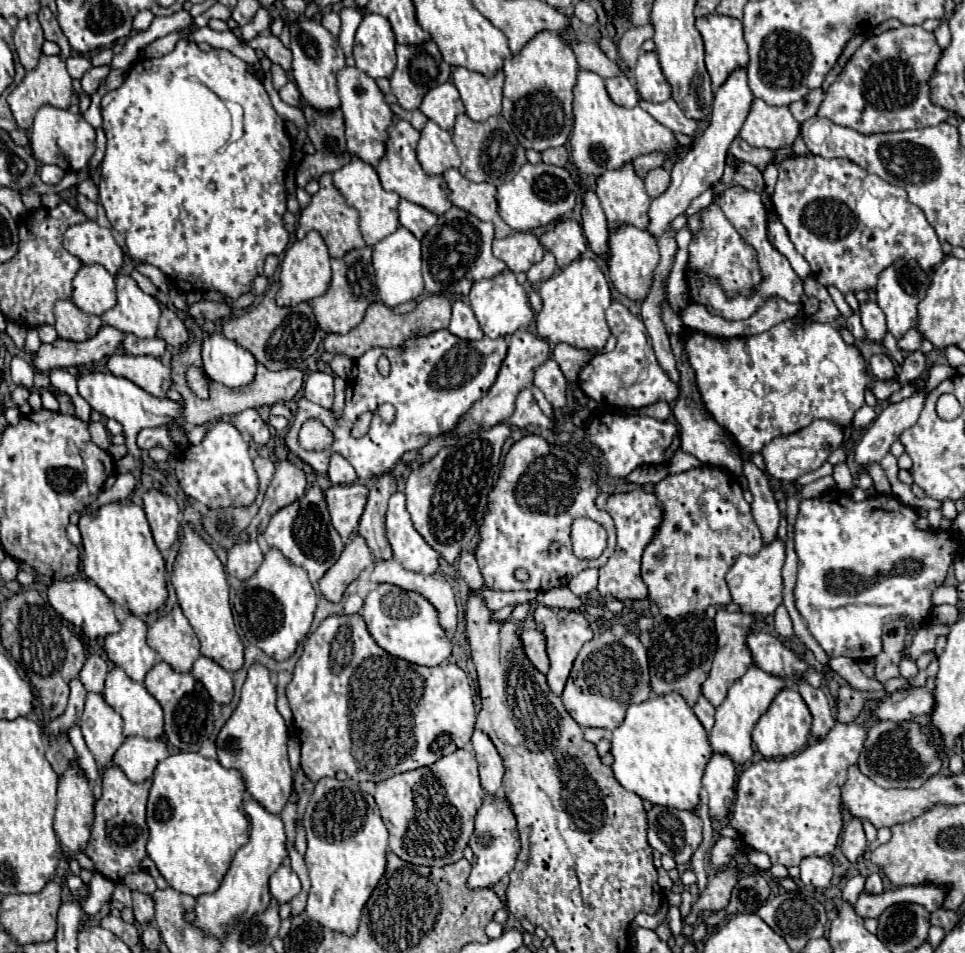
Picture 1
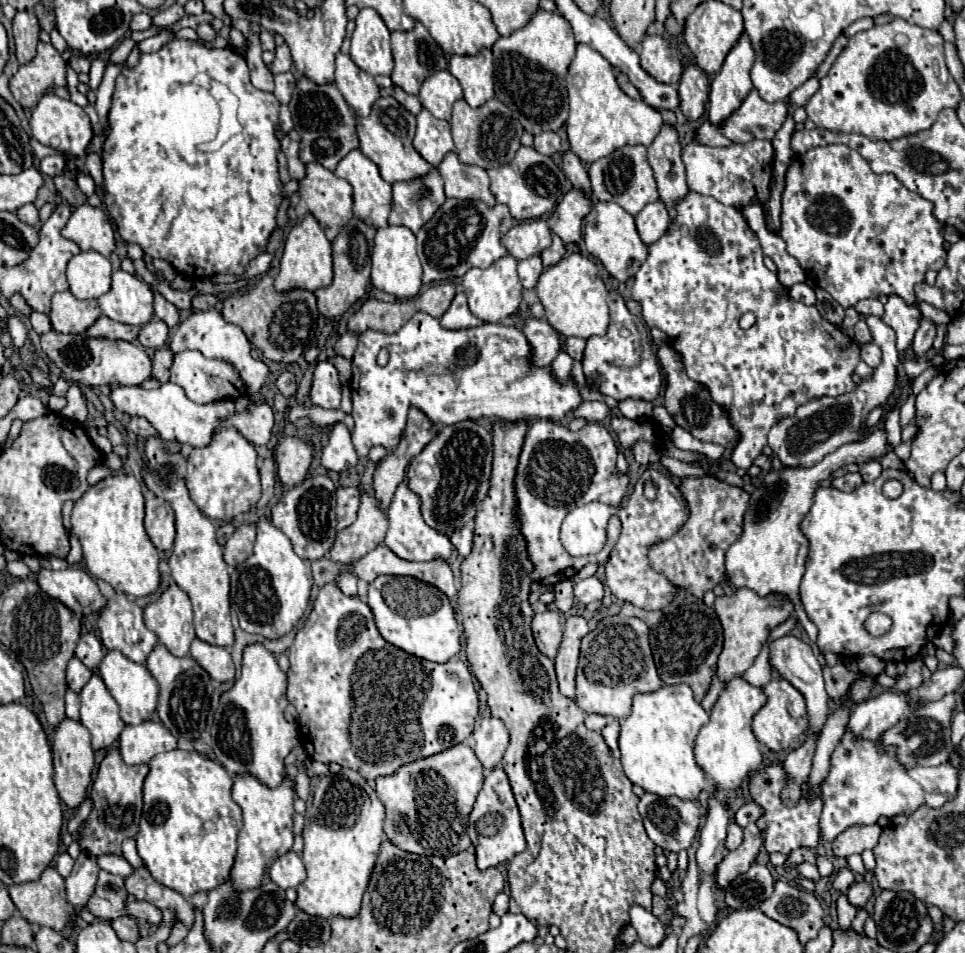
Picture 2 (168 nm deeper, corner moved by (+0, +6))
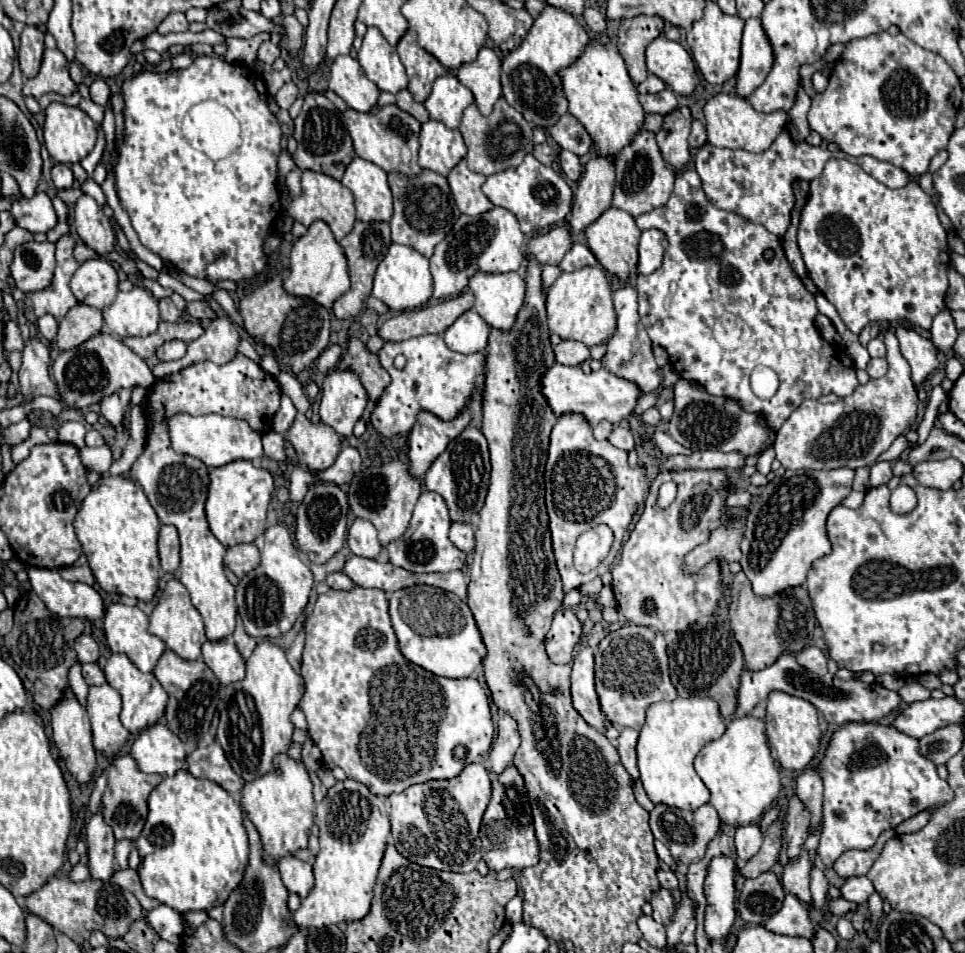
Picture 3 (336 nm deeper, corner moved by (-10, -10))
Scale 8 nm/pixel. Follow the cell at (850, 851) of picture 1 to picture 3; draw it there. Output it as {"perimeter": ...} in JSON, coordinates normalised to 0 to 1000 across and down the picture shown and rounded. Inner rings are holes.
{"perimeter":[[[918,871],[904,890],[899,892],[877,892],[866,905],[864,905],[864,913],[868,915],[868,919],[873,921],[881,921],[881,919],[897,919],[902,909],[906,907],[906,902],[912,898],[916,886],[926,879],[928,873],[926,871]]]}

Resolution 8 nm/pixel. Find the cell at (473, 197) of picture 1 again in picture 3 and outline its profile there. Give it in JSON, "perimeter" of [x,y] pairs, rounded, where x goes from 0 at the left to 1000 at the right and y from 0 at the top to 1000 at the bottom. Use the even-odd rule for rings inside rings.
{"perimeter":[[[479,168],[477,172],[473,172],[466,178],[464,193],[466,193],[468,206],[473,210],[473,216],[479,225],[493,227],[493,225],[502,225],[508,218],[512,218],[512,214],[508,214],[508,210],[499,201],[502,191],[504,191],[504,187],[499,183],[485,178],[483,168]]]}

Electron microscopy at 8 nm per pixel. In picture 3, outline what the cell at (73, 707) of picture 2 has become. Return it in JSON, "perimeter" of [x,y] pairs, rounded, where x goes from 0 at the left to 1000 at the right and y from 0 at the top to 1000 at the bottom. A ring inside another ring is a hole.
{"perimeter":[[[77,697],[77,699],[73,701],[70,711],[73,711],[73,722],[75,722],[75,726],[77,726],[79,735],[81,735],[85,741],[89,741],[89,732],[91,732],[91,720],[89,720],[89,716],[87,716],[85,707],[83,707],[83,697]]]}

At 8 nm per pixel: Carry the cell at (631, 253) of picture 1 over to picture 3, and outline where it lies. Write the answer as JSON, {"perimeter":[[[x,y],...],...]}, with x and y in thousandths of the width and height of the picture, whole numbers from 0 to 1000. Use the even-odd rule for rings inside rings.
{"perimeter":[[[632,216],[618,233],[613,233],[607,239],[605,246],[609,250],[609,258],[611,258],[613,267],[624,277],[626,283],[636,288],[645,298],[649,298],[653,292],[659,290],[659,281],[661,281],[661,252],[663,252],[665,243],[659,237],[659,231],[651,222],[645,222],[642,218],[634,218]]]}

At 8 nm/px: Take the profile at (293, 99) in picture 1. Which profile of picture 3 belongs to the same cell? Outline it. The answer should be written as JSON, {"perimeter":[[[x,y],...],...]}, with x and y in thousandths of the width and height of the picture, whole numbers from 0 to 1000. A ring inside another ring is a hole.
{"perimeter":[[[301,86],[301,88],[294,88],[288,97],[286,97],[286,107],[288,107],[288,111],[292,113],[292,115],[298,115],[303,109],[305,109],[305,105],[309,103],[309,90],[305,88],[305,86]]]}

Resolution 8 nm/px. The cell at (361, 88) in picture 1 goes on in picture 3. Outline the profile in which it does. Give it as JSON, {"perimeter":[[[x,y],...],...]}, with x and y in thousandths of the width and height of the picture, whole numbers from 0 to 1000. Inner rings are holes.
{"perimeter":[[[350,59],[342,69],[340,92],[348,97],[365,115],[383,118],[394,101],[394,94],[383,86],[365,59]]]}

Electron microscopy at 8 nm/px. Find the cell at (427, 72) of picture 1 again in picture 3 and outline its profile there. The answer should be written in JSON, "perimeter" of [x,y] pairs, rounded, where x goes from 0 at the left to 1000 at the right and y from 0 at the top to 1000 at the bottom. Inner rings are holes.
{"perimeter":[[[423,31],[412,44],[412,59],[423,78],[423,97],[431,107],[439,107],[446,101],[450,84],[464,78],[464,73],[433,46],[429,31]]]}

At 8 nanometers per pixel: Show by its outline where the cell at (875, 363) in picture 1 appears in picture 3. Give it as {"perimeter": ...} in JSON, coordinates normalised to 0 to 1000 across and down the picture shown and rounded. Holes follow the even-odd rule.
{"perimeter":[[[904,376],[902,382],[899,382],[899,386],[897,386],[897,390],[902,392],[902,397],[914,397],[918,392],[918,388],[920,388],[918,376]]]}

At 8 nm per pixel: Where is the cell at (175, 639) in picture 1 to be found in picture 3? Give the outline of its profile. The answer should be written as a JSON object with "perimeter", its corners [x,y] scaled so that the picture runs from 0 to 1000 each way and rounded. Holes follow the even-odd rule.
{"perimeter":[[[176,609],[174,615],[170,617],[170,621],[166,625],[166,632],[162,634],[160,642],[155,644],[155,659],[153,661],[160,667],[164,667],[174,678],[174,682],[182,684],[191,693],[205,693],[207,690],[207,680],[213,674],[211,651],[209,651],[207,642],[199,636],[195,619],[184,609]]]}

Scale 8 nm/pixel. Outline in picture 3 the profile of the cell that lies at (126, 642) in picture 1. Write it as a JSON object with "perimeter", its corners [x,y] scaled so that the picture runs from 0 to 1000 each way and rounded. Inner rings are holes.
{"perimeter":[[[116,634],[110,638],[108,646],[108,663],[110,663],[110,674],[118,686],[131,686],[137,697],[147,703],[147,705],[158,705],[166,693],[166,688],[172,682],[172,676],[158,667],[153,663],[153,646],[145,638],[128,636],[128,634]]]}

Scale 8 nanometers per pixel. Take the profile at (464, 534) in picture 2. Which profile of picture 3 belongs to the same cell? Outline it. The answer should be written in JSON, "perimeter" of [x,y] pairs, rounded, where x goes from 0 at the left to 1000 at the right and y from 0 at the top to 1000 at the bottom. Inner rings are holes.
{"perimeter":[[[470,550],[466,554],[466,567],[481,581],[491,579],[491,556],[487,550]]]}

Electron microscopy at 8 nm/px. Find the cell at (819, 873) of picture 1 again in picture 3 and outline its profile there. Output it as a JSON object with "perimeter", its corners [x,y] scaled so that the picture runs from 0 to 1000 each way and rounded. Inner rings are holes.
{"perimeter":[[[891,919],[891,921],[879,921],[873,930],[870,930],[870,938],[875,944],[893,949],[899,944],[899,940],[906,936],[906,928],[902,925],[902,921]]]}

